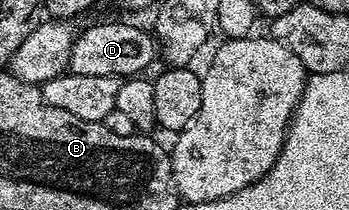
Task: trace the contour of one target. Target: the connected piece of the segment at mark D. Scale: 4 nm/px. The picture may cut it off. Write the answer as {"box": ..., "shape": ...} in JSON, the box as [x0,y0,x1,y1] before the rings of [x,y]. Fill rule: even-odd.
{"box":[69,21,157,77],"shape":[[[128,21],[95,23],[80,30],[71,46],[69,67],[74,74],[85,77],[135,77],[157,57],[157,45],[150,30],[134,27]]]}

